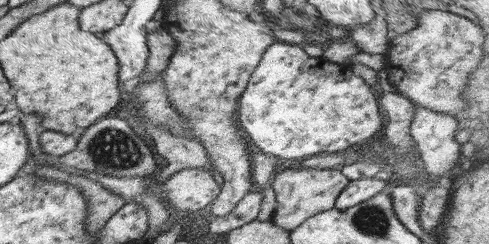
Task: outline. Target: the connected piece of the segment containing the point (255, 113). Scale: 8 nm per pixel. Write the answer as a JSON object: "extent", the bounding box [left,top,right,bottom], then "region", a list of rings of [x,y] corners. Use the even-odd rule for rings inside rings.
{"extent":[238,41,386,160],"region":[[[277,41],[263,53],[238,104],[239,126],[251,148],[283,160],[331,152],[338,154],[347,148],[361,146],[378,132],[382,133],[386,121],[371,92],[371,86],[353,73],[351,65],[334,63],[323,56],[311,57],[299,44]]]}

